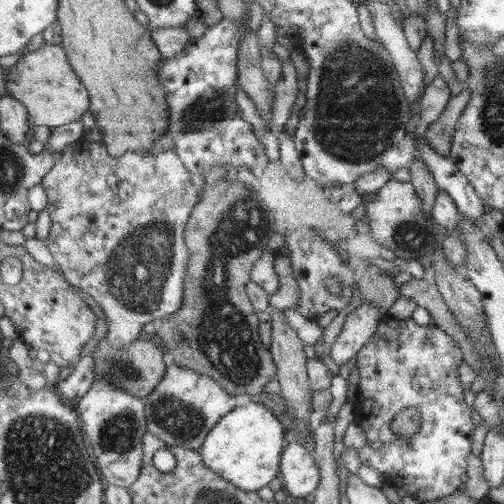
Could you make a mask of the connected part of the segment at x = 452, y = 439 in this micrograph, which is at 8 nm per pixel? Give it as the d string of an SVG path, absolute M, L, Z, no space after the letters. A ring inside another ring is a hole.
M385 314L378 321L372 338L354 357L359 380L355 400L352 401L353 418L355 424L363 428L366 440L365 445L356 450L359 462L375 468L395 488L401 488L407 496L418 498L421 502L453 494L466 478L465 459L471 450L471 435L474 430L469 417L471 407L465 405L463 389L458 381L457 366L462 362L462 356L455 342L433 324L419 326L410 318L397 319ZM405 407L416 408L420 414L419 428L409 438L397 436L390 429L394 414ZM372 442L379 442L375 450L371 447Z

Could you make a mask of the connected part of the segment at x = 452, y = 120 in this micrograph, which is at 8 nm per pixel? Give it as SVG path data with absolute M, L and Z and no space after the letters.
M463 87L460 93L449 97L437 120L422 128L421 136L425 138L427 145L445 158L450 154L451 138L468 98L469 91Z

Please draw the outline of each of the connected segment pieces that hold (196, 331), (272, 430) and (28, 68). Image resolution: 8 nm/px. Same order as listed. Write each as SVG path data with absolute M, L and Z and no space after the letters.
M219 179L213 186L205 185L200 201L197 201L192 217L185 229L185 243L191 253L185 275L184 305L175 314L155 321L155 334L162 339L163 349L169 360L181 368L190 368L207 378L212 378L225 393L257 394L275 372L270 352L259 342L257 318L246 294L246 284L251 279L252 266L265 251L269 236L273 233L269 216L254 190L247 190L239 182L227 184Z
M257 398L226 412L204 438L198 453L214 473L233 483L242 491L256 491L267 486L279 474L284 429Z
M44 44L40 49L27 51L14 66L8 68L7 86L11 96L20 100L29 111L29 124L51 129L81 121L89 110L88 88L76 75L63 46Z

